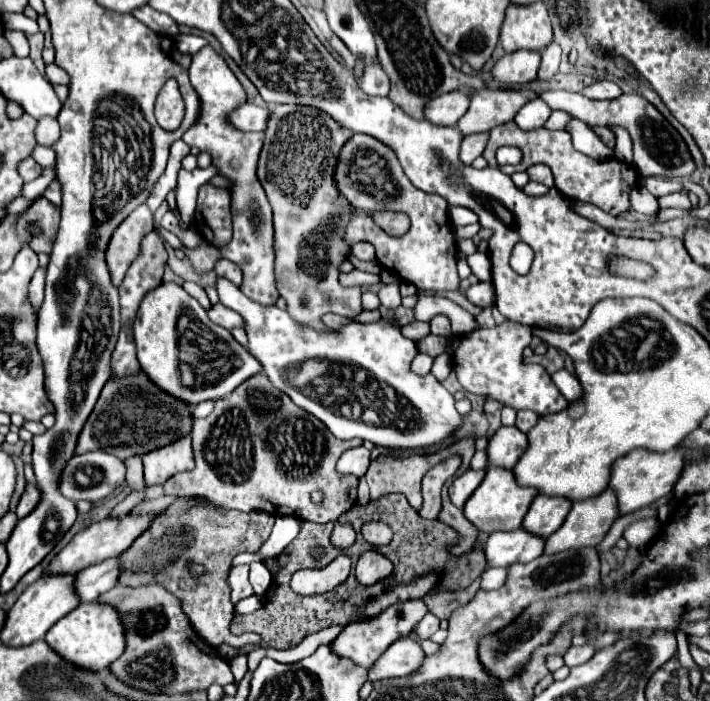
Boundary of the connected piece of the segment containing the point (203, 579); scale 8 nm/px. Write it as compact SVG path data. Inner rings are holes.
M178 497L164 513L160 513L150 529L142 533L128 551L120 555L122 559L122 575L120 583L124 585L148 585L162 583L168 591L172 591L180 603L184 613L188 615L192 627L200 633L204 641L212 647L226 643L236 649L245 645L257 644L261 637L255 633L245 633L237 637L230 633L228 625L232 621L232 603L230 603L230 585L228 573L232 567L232 559L238 553L258 553L264 541L268 539L274 525L274 517L266 513L236 513L236 511L220 511L210 501L192 501L186 497ZM188 563L202 563L206 573L194 577L188 569Z

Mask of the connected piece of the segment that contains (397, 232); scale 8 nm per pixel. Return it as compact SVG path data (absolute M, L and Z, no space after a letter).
M376 213L374 215L376 223L382 223L382 227L386 229L386 233L390 233L392 237L402 237L408 229L410 229L410 219L404 213Z

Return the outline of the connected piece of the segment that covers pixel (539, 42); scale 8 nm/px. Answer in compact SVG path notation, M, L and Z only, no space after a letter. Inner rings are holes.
M544 1L516 5L510 3L500 31L500 43L506 53L518 49L542 51L552 41L552 23Z

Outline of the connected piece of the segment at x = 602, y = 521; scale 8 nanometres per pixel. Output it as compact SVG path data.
M608 487L602 493L598 493L596 497L588 497L584 501L576 501L566 517L566 521L562 523L562 527L552 533L552 537L546 539L546 551L544 553L560 553L564 549L580 549L580 547L594 547L598 545L606 533L610 531L612 523L620 517L618 511L618 499L616 493Z

